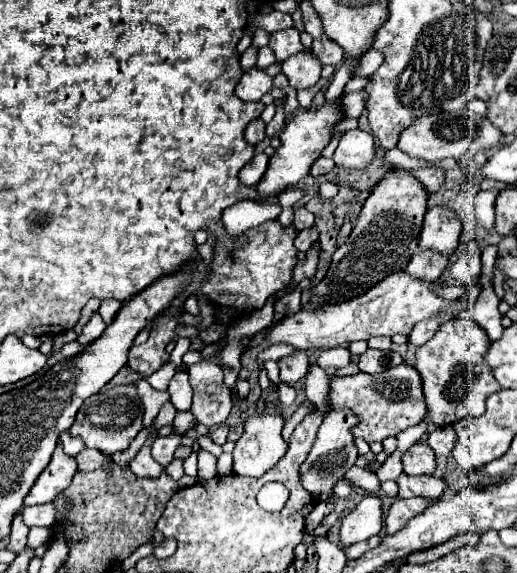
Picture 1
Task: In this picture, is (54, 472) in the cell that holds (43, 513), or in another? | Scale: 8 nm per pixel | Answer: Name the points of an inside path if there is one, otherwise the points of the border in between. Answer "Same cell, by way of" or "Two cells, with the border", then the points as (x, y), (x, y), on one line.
Two cells, with the border (23, 507), (37, 506), (38, 504), (53, 502)

